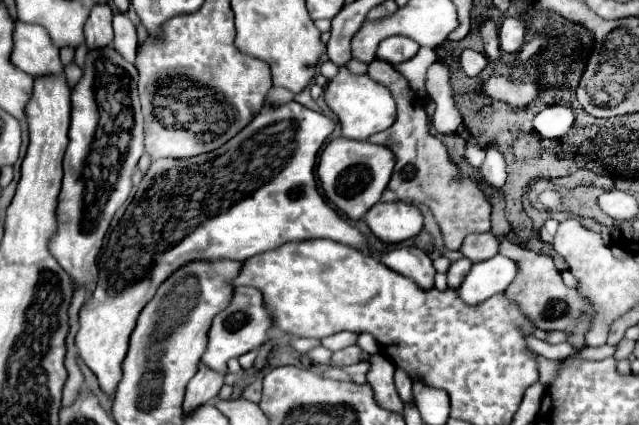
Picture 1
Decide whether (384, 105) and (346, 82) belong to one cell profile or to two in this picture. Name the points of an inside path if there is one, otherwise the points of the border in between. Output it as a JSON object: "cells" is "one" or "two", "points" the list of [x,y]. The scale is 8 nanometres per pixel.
{"cells":"one","points":[[364,91]]}

